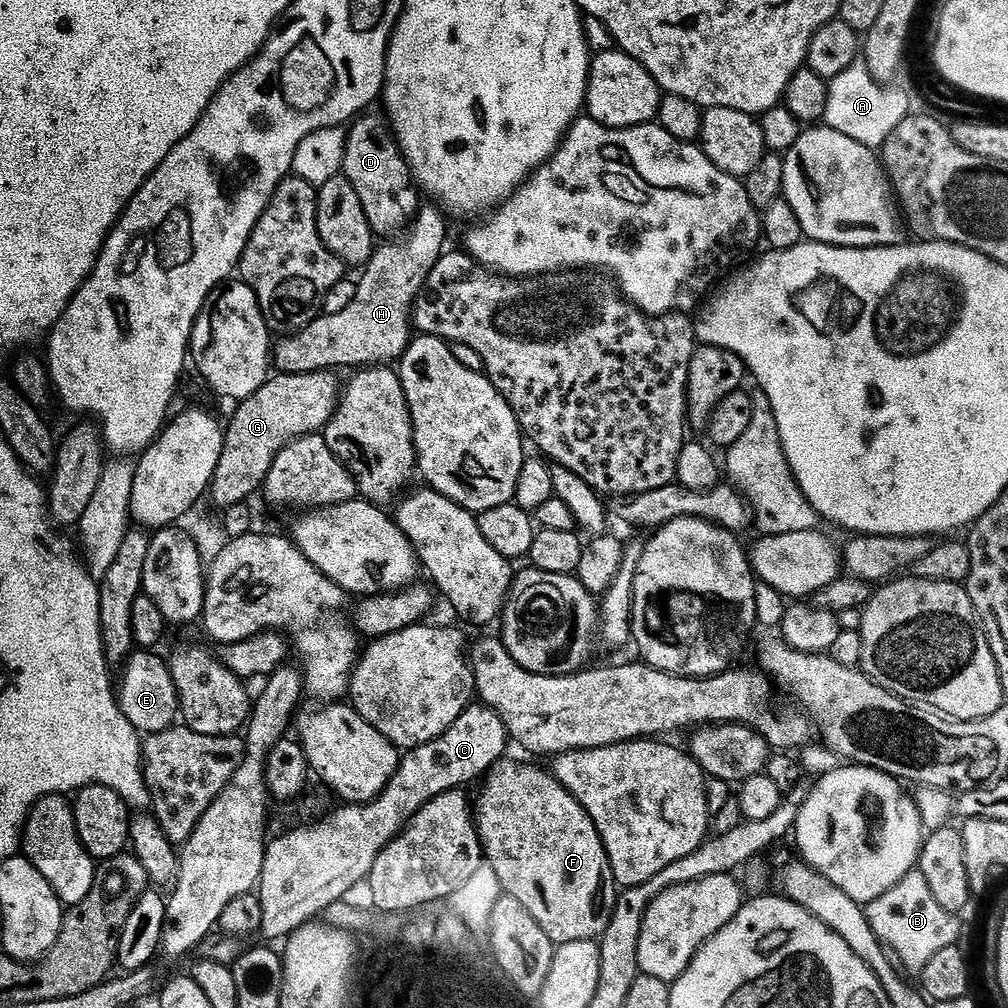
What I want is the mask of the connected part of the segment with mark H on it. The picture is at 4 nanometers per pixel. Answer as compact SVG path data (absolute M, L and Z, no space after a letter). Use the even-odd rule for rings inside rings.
M435 207L432 208L421 210L420 217L413 222L408 237L401 244L384 244L381 248L379 245L373 251L371 260L363 269L364 277L359 278L356 285L354 300L344 310L334 314L321 315L321 320L309 319L303 325L305 328L301 332L286 337L277 346L276 364L281 373L323 372L337 370L336 368L353 367L352 369L355 369L357 366L380 366L403 356L405 348L410 343L410 335L408 336L410 308L408 312L408 303L411 302L412 295L416 292L416 283L419 282L420 276L427 277L431 273L434 265L446 252L446 247L444 248L445 217Z

